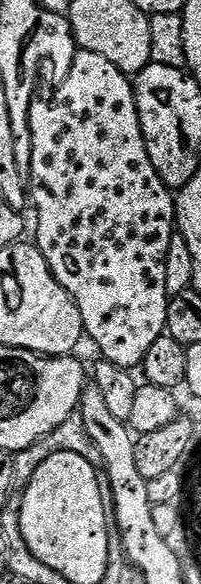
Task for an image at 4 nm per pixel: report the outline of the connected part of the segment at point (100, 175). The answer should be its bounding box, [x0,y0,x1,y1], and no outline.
[28,50,176,369]

